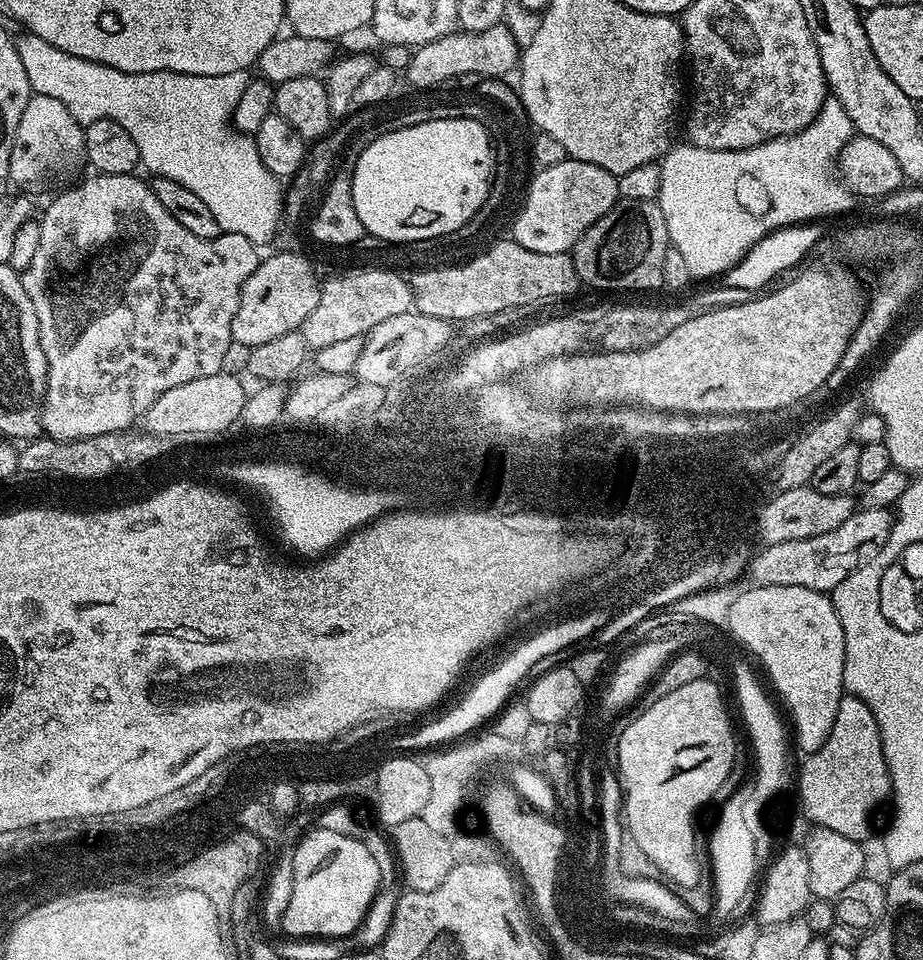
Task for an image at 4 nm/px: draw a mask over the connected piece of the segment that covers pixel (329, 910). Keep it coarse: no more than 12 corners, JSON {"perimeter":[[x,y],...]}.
{"perimeter":[[313,827],[283,931],[346,937],[381,889],[360,841]]}

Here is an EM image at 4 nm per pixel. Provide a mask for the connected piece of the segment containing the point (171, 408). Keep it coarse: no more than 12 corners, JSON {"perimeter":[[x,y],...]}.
{"perimeter":[[219,372],[174,386],[143,427],[180,442],[240,420],[240,376]]}

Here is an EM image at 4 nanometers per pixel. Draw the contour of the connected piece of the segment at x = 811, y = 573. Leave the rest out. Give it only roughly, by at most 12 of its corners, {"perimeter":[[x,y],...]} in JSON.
{"perimeter":[[887,508],[764,544],[746,580],[830,594],[890,538]]}

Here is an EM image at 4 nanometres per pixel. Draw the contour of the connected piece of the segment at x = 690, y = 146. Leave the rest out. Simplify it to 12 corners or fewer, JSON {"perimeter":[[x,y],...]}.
{"perimeter":[[814,122],[746,150],[659,161],[671,247],[697,281],[763,236],[846,211],[854,129]]}

